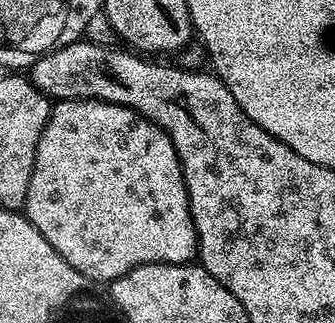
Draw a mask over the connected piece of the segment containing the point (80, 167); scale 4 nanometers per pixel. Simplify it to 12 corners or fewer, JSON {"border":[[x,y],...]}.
{"border":[[52,104],[23,214],[105,285],[197,255],[171,137]]}

